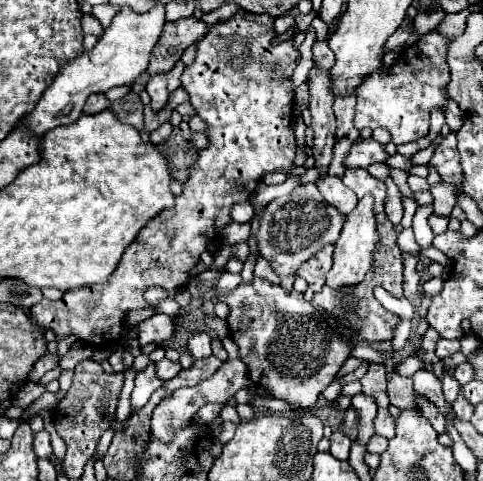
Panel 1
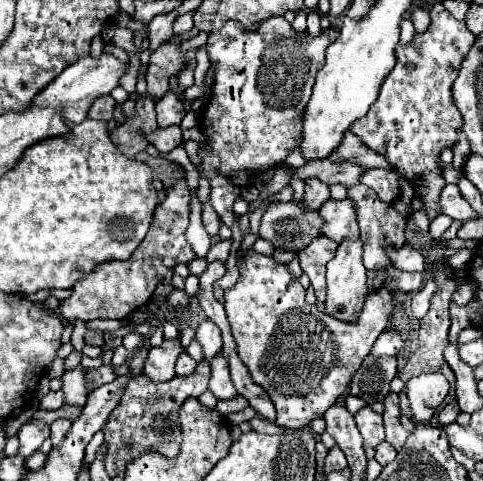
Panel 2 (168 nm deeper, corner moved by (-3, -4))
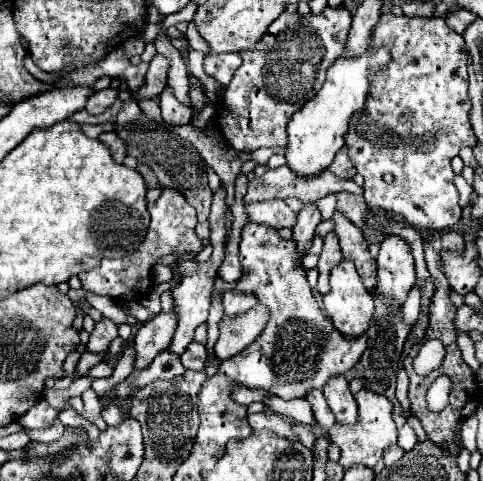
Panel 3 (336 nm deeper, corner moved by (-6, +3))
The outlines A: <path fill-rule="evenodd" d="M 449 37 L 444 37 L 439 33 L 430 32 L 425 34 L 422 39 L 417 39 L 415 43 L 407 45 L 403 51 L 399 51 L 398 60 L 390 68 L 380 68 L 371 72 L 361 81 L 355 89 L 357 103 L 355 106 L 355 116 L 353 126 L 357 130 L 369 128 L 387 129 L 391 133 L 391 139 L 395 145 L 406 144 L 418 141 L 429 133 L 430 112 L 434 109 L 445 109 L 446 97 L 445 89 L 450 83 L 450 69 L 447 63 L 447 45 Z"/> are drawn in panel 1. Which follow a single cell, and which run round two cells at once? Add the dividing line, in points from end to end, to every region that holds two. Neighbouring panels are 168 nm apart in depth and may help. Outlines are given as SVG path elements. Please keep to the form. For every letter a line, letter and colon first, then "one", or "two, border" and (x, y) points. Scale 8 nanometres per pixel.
A: one

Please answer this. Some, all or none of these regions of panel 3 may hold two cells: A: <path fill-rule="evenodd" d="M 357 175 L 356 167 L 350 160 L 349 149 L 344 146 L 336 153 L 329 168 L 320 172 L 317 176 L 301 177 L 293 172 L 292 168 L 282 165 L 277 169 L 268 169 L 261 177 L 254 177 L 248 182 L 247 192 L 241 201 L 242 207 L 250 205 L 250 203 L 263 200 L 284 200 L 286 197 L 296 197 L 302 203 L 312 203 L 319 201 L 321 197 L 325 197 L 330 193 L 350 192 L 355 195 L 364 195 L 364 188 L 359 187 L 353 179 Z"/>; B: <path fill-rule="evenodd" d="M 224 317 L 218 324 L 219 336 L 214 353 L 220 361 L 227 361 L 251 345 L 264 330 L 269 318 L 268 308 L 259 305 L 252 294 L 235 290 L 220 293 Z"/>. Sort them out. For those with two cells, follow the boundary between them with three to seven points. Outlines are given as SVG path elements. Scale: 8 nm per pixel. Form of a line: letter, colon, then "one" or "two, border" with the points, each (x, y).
A: two, border (329, 167), (338, 176), (352, 178)
B: two, border (258, 304), (237, 316), (224, 316)

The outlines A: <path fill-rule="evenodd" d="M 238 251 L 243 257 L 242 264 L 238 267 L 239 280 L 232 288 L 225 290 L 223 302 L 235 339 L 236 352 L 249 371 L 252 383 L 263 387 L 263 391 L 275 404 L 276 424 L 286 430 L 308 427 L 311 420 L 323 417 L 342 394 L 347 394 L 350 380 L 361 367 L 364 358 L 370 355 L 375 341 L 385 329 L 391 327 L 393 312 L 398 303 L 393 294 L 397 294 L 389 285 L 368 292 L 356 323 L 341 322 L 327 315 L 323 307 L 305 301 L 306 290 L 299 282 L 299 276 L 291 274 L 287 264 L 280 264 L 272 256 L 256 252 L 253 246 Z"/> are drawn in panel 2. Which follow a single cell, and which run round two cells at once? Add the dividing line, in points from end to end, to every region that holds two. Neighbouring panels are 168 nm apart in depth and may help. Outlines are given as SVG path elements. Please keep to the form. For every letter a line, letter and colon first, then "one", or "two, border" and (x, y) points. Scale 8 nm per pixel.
A: one

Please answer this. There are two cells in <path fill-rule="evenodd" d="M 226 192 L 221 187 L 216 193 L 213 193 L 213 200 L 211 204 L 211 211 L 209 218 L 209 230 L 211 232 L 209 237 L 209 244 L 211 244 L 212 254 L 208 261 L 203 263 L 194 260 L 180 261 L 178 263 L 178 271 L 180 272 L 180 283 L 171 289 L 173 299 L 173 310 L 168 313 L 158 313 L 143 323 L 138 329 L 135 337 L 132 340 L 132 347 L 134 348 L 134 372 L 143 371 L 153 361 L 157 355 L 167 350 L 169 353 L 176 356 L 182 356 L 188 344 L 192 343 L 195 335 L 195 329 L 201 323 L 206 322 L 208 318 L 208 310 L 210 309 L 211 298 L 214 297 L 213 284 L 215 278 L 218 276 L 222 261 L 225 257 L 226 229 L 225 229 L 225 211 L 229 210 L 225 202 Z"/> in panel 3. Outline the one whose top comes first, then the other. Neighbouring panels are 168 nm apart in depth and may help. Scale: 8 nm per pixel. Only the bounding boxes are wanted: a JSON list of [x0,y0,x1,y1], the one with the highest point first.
[[167,187,229,356],[132,312,177,372]]

